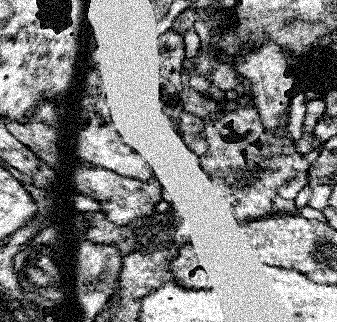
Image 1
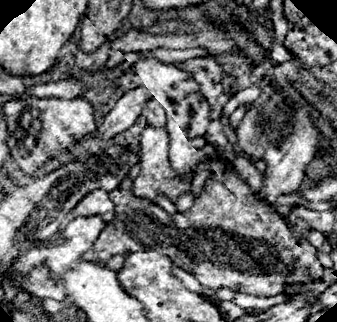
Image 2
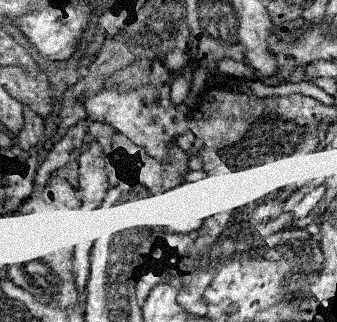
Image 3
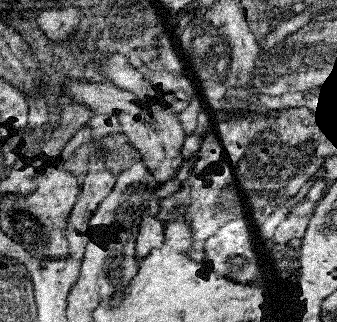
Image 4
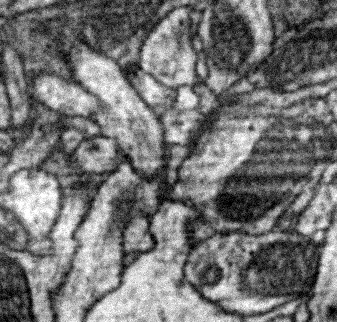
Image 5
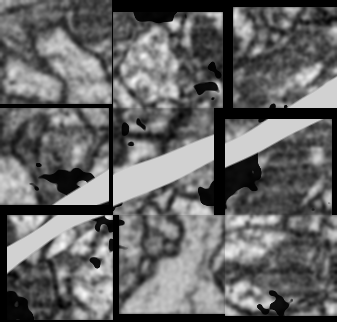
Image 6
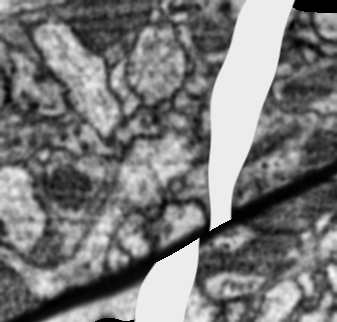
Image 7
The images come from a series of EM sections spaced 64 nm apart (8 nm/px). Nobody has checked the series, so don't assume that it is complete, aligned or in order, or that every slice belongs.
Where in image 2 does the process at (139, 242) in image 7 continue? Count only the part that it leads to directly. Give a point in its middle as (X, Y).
(98, 203)

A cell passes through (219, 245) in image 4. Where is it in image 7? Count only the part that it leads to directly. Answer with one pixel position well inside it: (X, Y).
(229, 260)

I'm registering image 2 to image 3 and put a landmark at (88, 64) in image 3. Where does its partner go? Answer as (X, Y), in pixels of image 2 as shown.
(167, 21)

